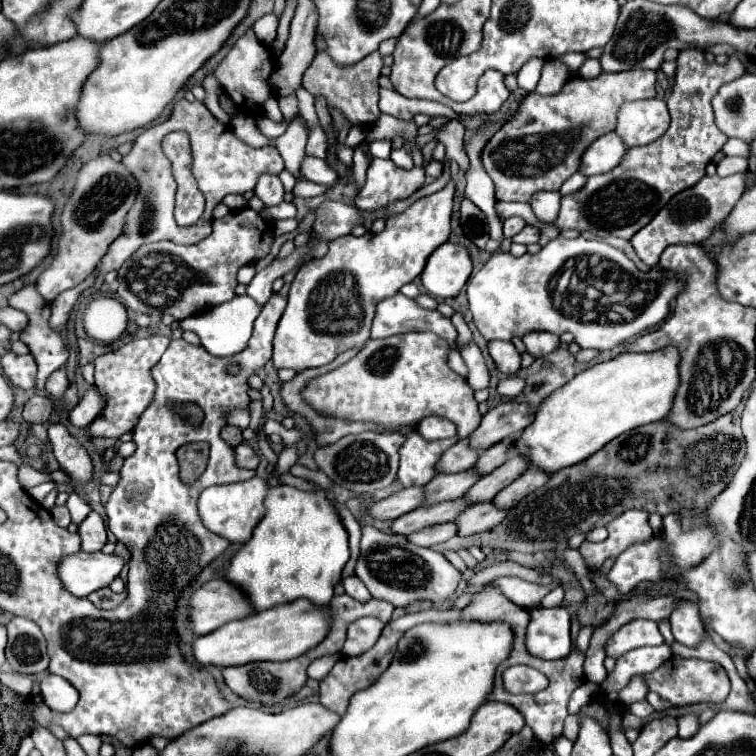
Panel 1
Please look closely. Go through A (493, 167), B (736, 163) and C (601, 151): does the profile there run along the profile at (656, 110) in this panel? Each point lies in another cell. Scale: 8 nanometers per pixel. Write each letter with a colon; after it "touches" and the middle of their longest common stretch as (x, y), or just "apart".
A: touches (629, 102)
B: apart
C: touches (621, 138)

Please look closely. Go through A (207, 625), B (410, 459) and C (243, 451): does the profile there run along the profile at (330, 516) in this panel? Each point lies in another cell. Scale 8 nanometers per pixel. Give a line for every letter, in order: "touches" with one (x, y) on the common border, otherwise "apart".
A: touches (240, 592)
B: apart
C: apart

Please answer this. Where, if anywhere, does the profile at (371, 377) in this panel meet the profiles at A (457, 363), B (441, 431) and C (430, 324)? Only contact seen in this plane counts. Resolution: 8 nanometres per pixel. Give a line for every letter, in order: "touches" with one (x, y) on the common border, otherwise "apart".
A: touches (451, 368)
B: touches (439, 416)
C: touches (415, 331)

